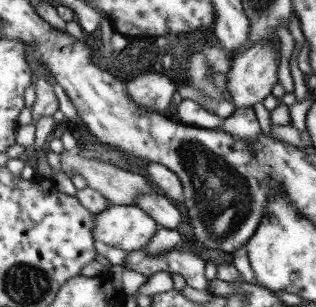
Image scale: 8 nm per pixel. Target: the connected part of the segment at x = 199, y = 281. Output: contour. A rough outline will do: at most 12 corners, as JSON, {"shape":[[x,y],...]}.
{"shape":[[180,246],[157,258],[123,262],[148,278],[163,270],[207,290],[204,261]]}

